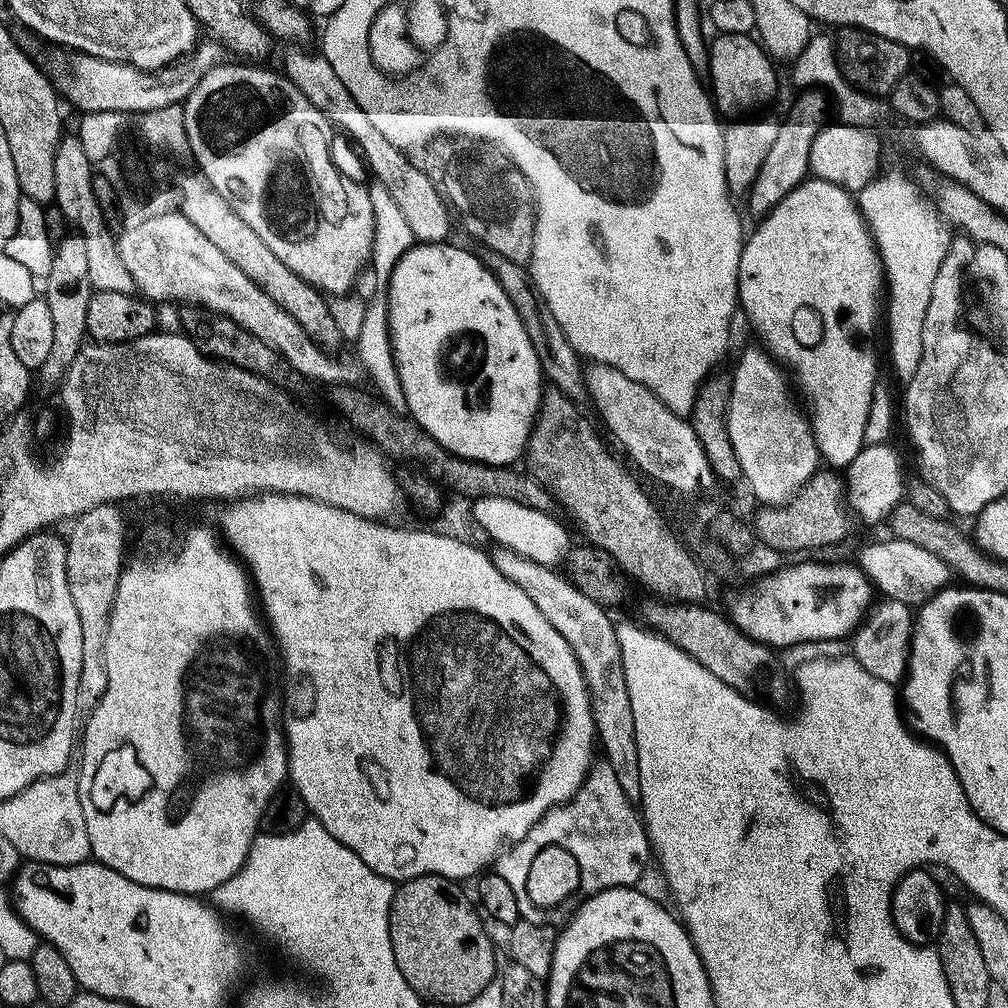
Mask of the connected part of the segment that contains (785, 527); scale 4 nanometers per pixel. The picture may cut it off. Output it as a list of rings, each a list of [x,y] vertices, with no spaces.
[[[836,470],[817,471],[787,504],[764,506],[759,510],[754,519],[756,539],[763,547],[765,544],[776,552],[812,552],[815,548],[840,544],[854,525],[846,499],[846,484]]]

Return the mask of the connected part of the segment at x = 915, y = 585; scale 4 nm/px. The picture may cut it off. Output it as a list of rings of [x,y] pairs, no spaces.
[[[887,538],[881,544],[868,544],[860,552],[858,567],[872,582],[873,589],[881,597],[897,600],[909,606],[919,606],[953,583],[954,573],[936,554],[922,550],[914,542],[899,538]]]

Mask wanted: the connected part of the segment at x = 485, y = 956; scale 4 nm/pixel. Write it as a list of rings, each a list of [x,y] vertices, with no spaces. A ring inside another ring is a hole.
[[[419,876],[403,881],[395,889],[390,906],[390,942],[394,958],[398,962],[398,970],[402,970],[402,978],[406,978],[406,982],[420,997],[428,1002],[433,1000],[436,1004],[467,1006],[498,976],[496,948],[492,945],[492,936],[484,929],[478,908],[476,913],[475,906],[468,901],[467,894],[460,888],[463,887],[447,876]]]

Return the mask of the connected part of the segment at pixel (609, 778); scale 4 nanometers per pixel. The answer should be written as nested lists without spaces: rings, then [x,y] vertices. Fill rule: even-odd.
[[[608,762],[597,763],[567,804],[550,808],[524,835],[523,840],[507,849],[498,864],[499,874],[509,878],[517,874],[518,879],[524,880],[534,856],[547,848],[560,848],[573,856],[581,874],[579,891],[585,897],[594,896],[608,888],[630,888],[638,884],[639,876],[646,872],[650,864],[648,829],[637,805],[632,804],[626,796]]]

